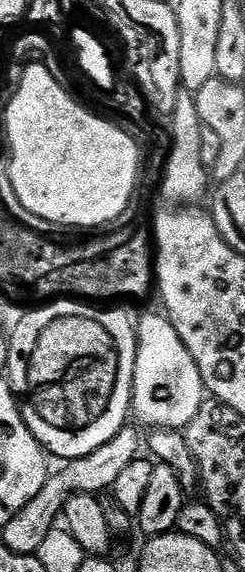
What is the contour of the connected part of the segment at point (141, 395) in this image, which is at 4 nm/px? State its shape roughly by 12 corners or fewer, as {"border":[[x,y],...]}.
{"border":[[164,313],[135,329],[132,413],[184,431],[207,400]]}

